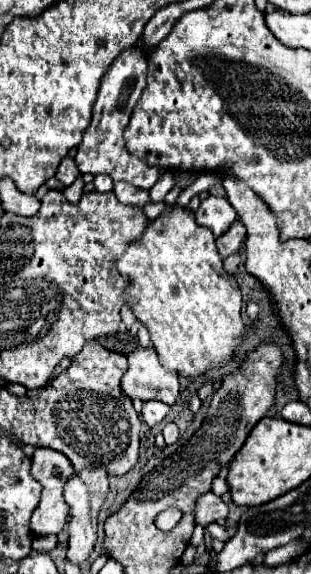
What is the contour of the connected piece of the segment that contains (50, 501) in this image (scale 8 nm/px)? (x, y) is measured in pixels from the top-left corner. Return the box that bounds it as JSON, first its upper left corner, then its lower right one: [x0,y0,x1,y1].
[29,448,75,536]

